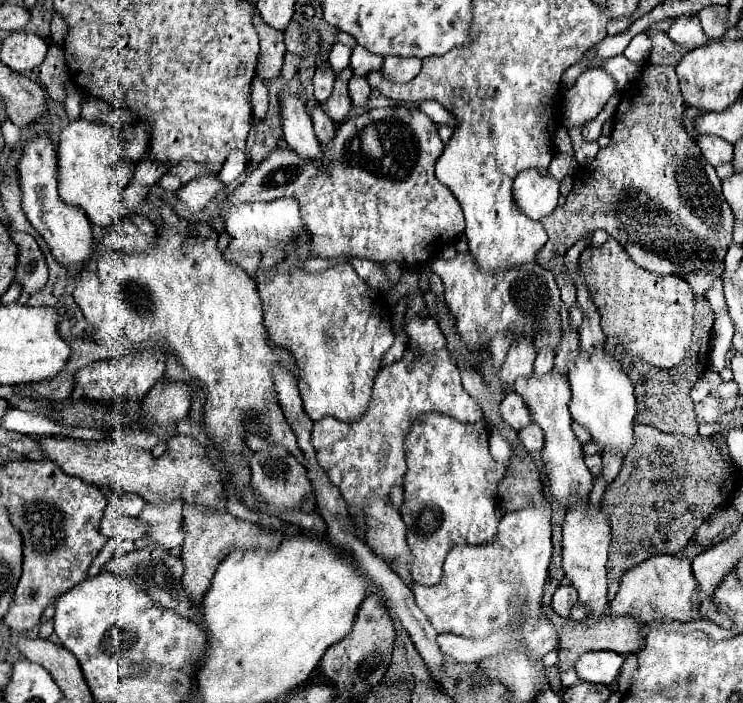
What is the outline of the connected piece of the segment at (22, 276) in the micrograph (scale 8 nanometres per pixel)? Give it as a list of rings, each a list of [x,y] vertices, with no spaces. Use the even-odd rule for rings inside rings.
[[[13,232],[13,242],[19,246],[19,264],[15,282],[23,286],[23,292],[33,294],[41,290],[47,282],[47,262],[45,256],[31,234]]]

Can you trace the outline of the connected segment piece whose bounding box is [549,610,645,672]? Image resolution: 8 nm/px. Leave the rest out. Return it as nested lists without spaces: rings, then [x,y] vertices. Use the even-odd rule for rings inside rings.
[[[549,610],[549,618],[555,624],[555,628],[559,630],[561,642],[559,642],[559,672],[573,668],[575,660],[591,650],[615,650],[617,654],[629,656],[629,654],[637,654],[643,648],[645,642],[645,634],[643,634],[643,624],[637,618],[631,616],[603,616],[597,620],[589,620],[585,618],[585,622],[575,622],[575,620],[565,620],[559,618],[553,610]]]

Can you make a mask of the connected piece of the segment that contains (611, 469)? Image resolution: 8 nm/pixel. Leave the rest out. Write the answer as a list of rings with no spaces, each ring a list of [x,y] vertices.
[[[603,452],[603,472],[601,472],[601,476],[603,476],[605,480],[611,482],[611,480],[619,474],[621,466],[623,466],[623,458],[621,458],[621,456]]]

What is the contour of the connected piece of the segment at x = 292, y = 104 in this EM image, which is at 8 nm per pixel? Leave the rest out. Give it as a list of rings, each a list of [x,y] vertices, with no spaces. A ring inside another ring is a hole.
[[[297,94],[281,96],[281,120],[287,146],[303,158],[317,158],[319,140],[315,138],[313,124],[307,116],[305,104]]]

